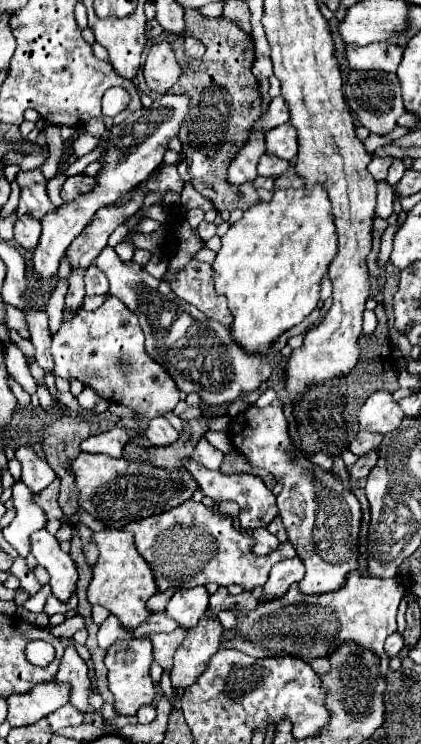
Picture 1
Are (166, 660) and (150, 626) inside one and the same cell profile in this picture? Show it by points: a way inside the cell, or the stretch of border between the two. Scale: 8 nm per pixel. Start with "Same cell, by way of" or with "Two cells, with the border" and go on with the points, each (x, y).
Two cells, with the border (148, 637), (151, 634), (156, 633), (171, 633), (180, 627)

